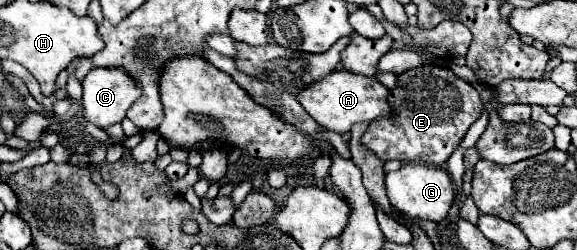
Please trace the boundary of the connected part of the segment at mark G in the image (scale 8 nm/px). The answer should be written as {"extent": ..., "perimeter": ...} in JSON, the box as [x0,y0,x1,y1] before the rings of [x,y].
{"extent":[386,163,454,221],"perimeter":[[[404,163],[398,171],[386,175],[386,189],[390,203],[402,213],[412,219],[426,219],[426,221],[444,221],[452,203],[454,203],[454,185],[450,175],[444,169],[422,165],[422,163]]]}

